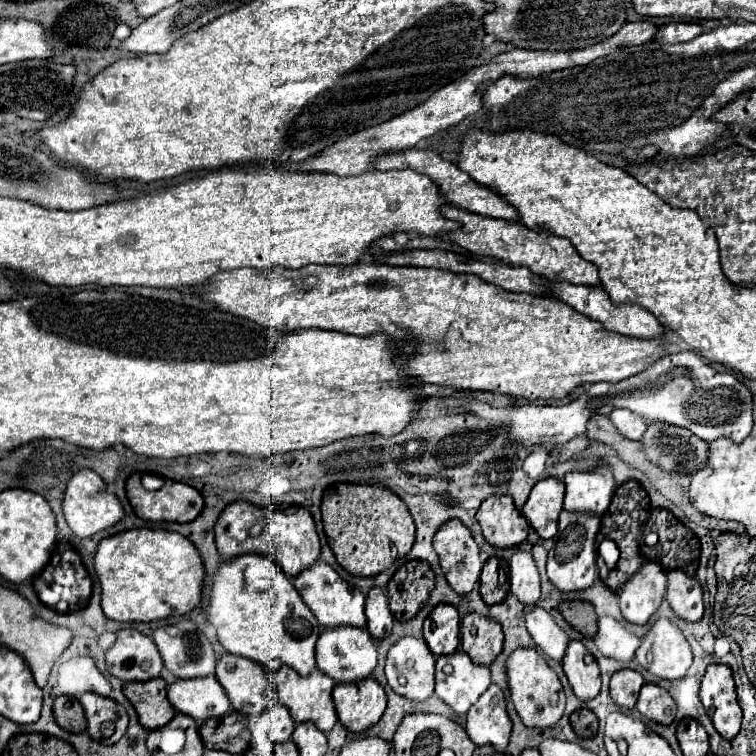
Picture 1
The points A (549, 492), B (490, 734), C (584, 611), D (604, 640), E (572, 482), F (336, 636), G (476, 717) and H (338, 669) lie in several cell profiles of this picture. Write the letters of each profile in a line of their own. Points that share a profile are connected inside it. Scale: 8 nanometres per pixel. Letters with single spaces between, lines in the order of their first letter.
A
B G
C
D
E
F H

